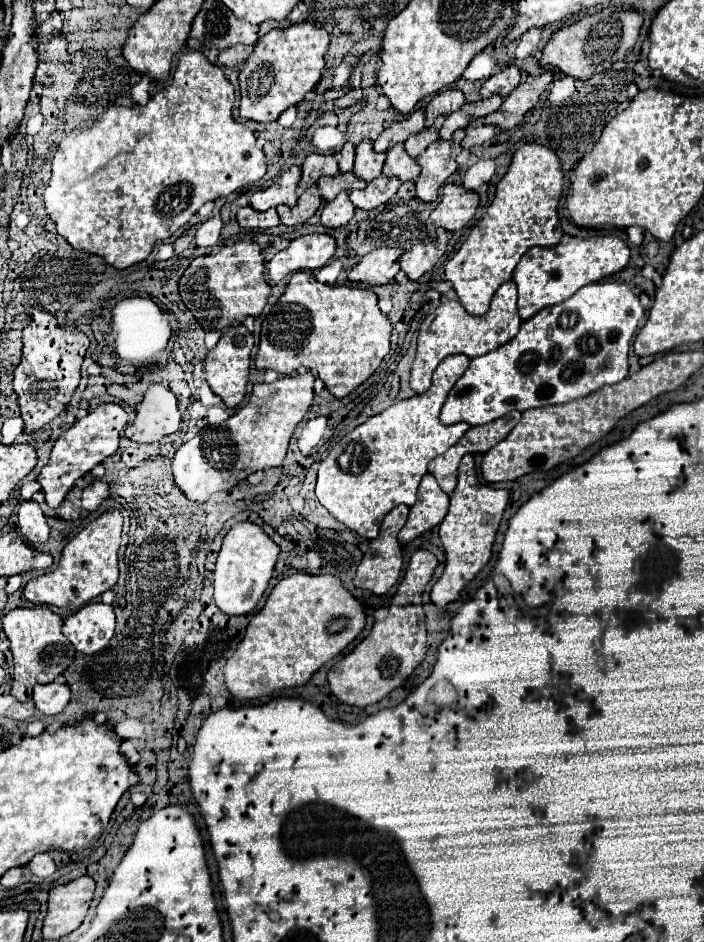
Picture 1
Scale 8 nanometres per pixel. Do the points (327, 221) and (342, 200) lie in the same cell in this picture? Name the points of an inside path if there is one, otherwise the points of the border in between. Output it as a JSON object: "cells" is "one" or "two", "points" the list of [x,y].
{"cells":"one","points":[[326,219]]}

